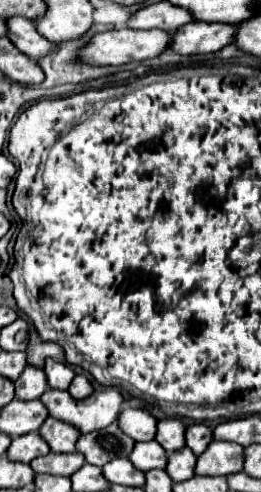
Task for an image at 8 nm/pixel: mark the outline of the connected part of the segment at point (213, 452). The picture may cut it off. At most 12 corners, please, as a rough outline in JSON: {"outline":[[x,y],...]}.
{"outline":[[212,441],[198,457],[196,475],[244,469],[244,447]]}

